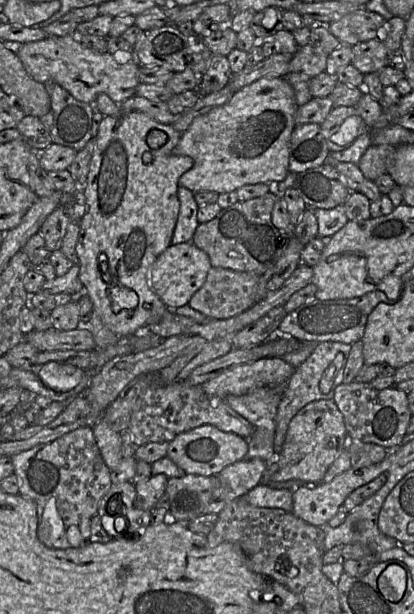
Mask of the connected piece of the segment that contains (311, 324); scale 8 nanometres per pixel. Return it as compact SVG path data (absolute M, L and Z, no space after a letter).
M373 291L347 300L311 299L310 302L306 302L284 317L278 327L276 337L293 337L303 343L336 341L352 345L357 341L362 341L368 317L378 304L394 305L396 302L390 300L382 291Z

